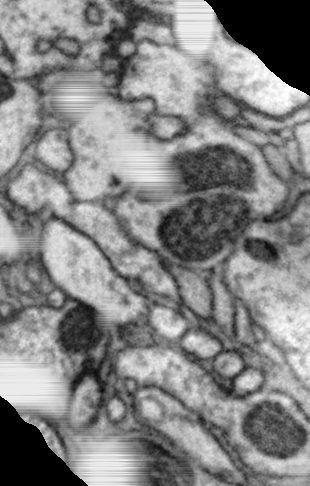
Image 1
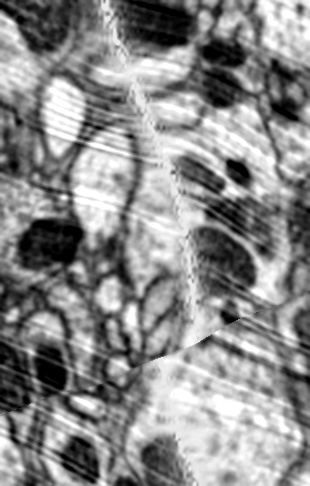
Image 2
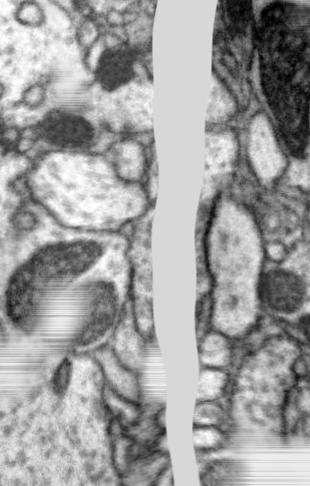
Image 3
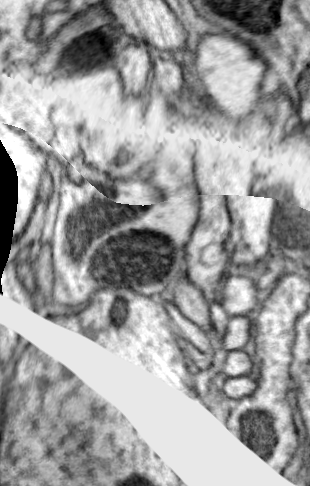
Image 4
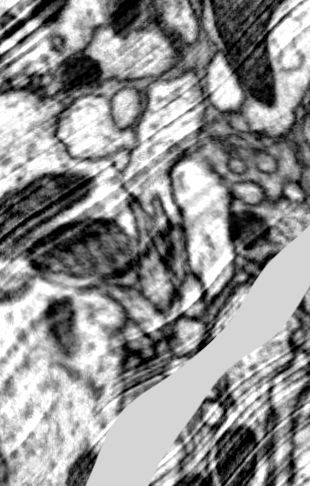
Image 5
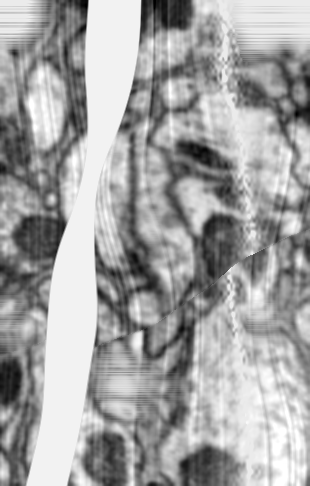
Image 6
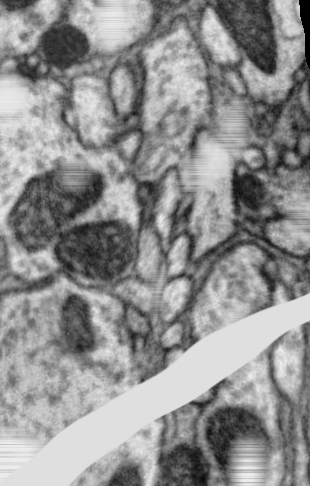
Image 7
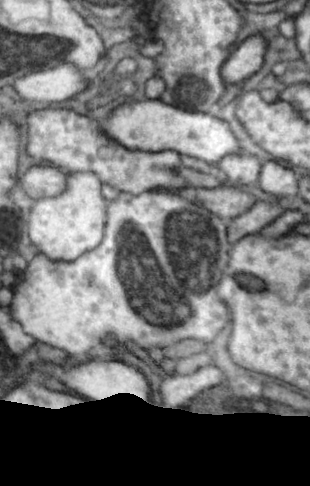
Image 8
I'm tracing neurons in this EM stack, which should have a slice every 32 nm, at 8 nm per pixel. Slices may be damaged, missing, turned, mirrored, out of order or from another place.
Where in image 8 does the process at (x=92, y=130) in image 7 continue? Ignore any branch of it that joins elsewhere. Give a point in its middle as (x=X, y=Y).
(x=65, y=228)

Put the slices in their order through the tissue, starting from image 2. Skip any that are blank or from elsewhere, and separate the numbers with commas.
2, 6, 4, 1, 3, 8, 5, 7

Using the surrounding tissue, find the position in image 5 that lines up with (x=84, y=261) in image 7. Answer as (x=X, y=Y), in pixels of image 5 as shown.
(x=65, y=261)

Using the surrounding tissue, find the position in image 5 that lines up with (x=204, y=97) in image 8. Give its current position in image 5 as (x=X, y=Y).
(x=249, y=248)

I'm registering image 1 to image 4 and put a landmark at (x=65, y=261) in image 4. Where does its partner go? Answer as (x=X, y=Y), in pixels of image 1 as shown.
(x=256, y=173)

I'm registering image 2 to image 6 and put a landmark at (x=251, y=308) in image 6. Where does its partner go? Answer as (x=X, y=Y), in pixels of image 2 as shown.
(x=262, y=293)

